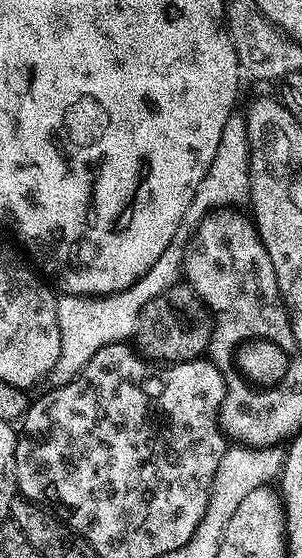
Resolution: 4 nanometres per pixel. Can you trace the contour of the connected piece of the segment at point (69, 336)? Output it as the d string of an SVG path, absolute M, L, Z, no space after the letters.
M177 242L170 243L168 249L160 253L160 261L156 261L156 265L152 265L152 269L148 269L148 273L144 273L144 277L137 279L126 291L99 297L63 294L59 298L56 317L60 321L60 357L48 376L53 386L63 387L65 383L71 383L86 368L88 361L104 349L104 345L133 340L148 301L152 301L152 297L160 297L160 293L179 282L180 260L184 251L178 246Z

